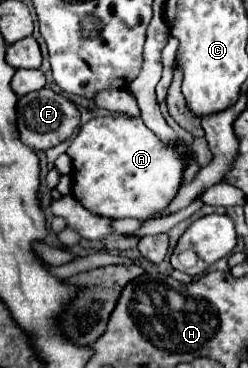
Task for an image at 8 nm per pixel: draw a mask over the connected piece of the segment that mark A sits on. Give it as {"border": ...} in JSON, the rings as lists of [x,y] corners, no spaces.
{"border":[[[120,113],[84,123],[66,153],[72,159],[72,195],[84,209],[108,219],[132,217],[138,221],[164,215],[180,189],[186,161],[192,157],[186,141],[164,145],[140,117]]]}

